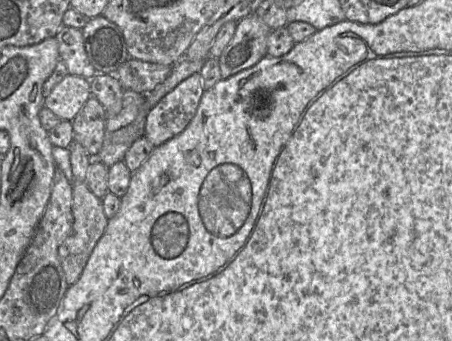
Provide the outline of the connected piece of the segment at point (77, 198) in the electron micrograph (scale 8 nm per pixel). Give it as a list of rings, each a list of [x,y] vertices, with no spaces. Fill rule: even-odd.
[[[85,181],[72,182],[72,216],[73,225],[69,236],[58,249],[61,266],[68,285],[73,285],[79,279],[94,247],[103,235],[108,224],[102,200],[95,196]]]

